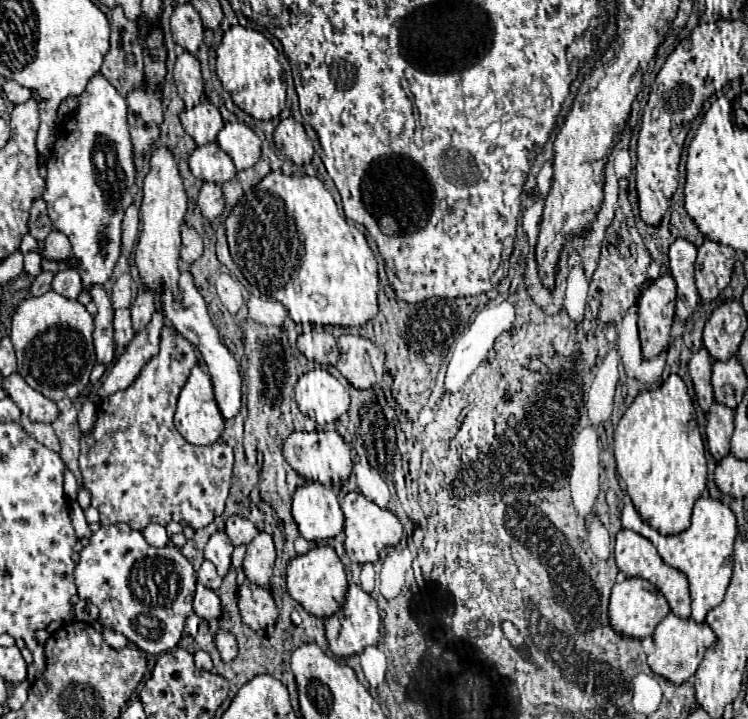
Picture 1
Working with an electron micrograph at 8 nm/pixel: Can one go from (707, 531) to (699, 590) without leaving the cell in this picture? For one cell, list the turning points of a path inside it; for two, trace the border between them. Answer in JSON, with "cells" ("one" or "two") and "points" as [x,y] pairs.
{"cells":"one","points":[[702,543],[705,576]]}

